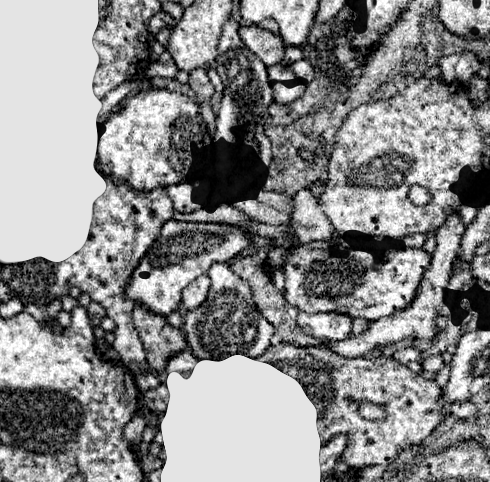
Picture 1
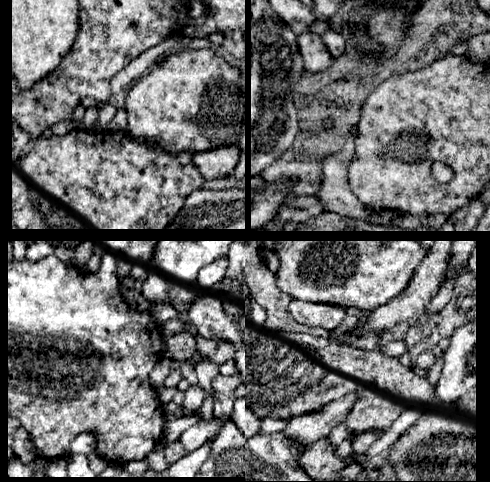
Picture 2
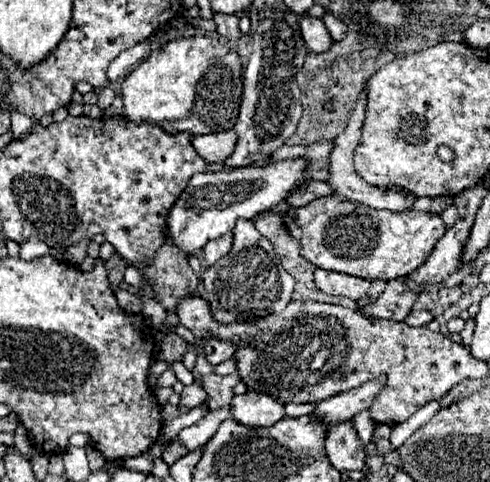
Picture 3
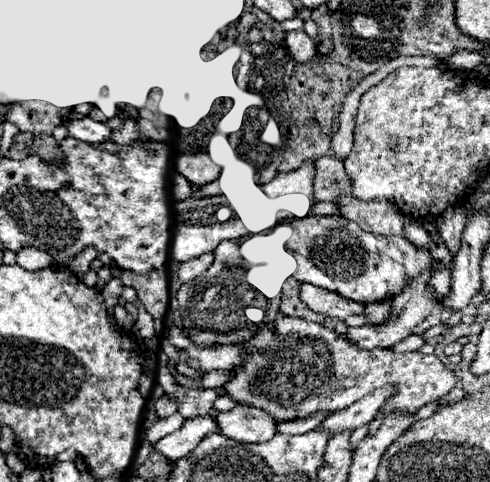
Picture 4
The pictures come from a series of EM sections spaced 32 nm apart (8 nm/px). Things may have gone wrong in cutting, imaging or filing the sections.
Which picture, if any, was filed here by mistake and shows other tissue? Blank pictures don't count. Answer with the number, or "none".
none

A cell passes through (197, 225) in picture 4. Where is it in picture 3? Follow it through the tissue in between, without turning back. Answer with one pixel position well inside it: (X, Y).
(210, 205)

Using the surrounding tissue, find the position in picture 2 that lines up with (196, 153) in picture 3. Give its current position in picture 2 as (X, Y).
(196, 171)

